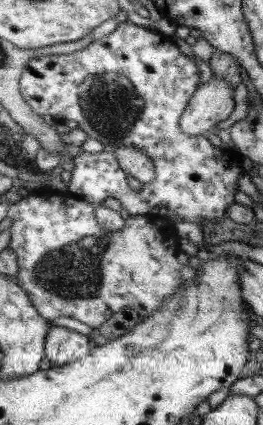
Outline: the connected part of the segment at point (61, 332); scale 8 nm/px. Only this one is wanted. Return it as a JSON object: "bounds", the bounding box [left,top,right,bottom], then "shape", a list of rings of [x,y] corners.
{"bounds":[46,326,90,366],"shape":[[[54,326],[46,340],[47,365],[63,366],[75,362],[88,355],[90,350],[88,336],[84,337],[65,327]]]}

